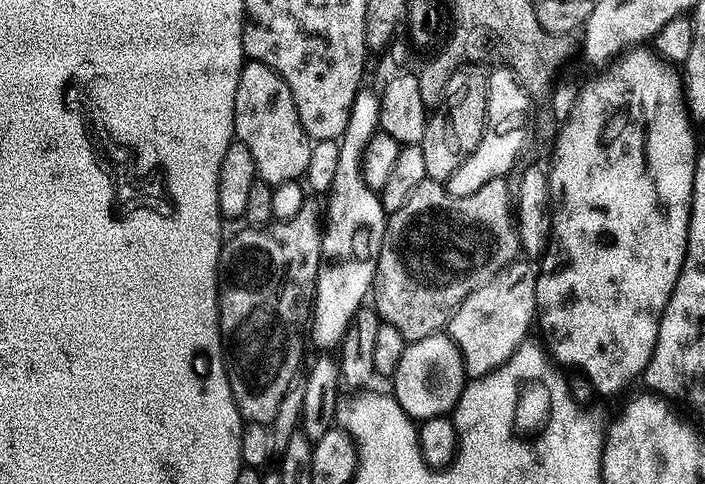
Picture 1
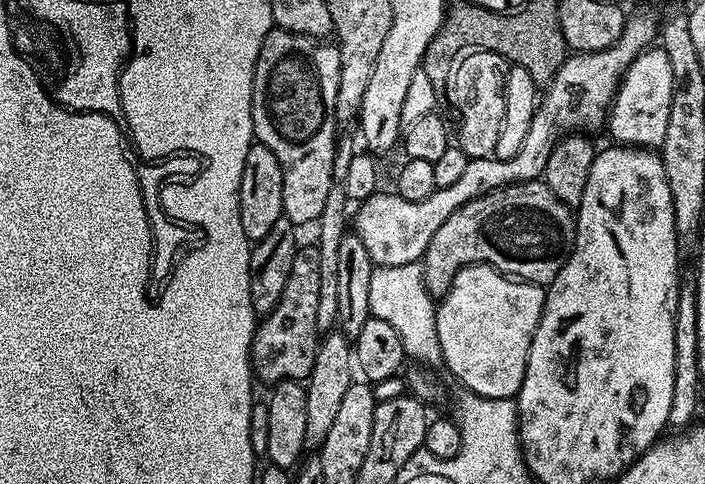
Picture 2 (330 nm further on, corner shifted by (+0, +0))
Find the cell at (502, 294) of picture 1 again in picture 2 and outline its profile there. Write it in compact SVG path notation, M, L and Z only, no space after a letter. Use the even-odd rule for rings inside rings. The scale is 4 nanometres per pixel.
M468 264L465 268L460 268L454 274L454 282L439 297L436 306L438 342L444 355L443 367L448 367L469 392L486 398L513 399L524 381L526 362L544 309L545 295L545 289L541 285L513 278L488 264Z

